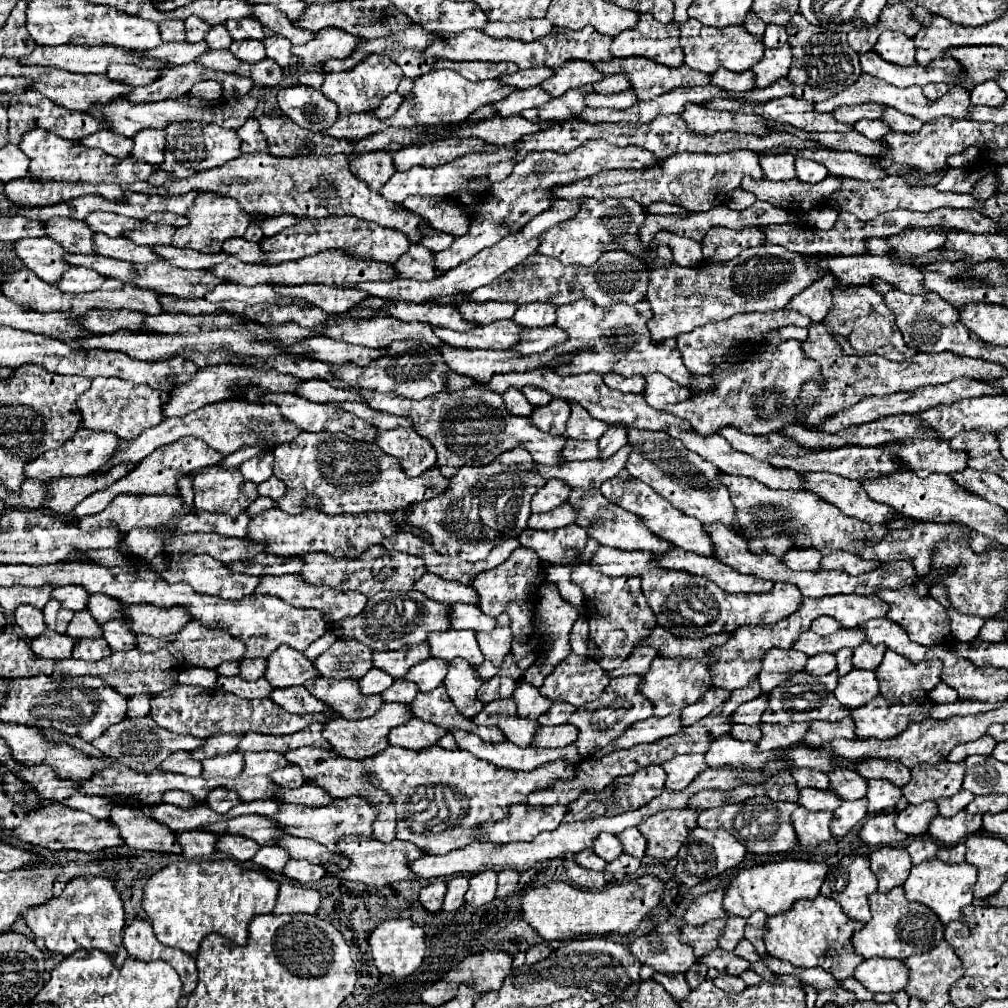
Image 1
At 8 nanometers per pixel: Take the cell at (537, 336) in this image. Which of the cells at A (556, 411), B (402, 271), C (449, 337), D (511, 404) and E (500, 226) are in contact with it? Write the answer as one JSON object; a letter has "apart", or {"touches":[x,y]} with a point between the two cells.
{"A":"apart","B":"apart","C":{"touches":[518,340]},"D":"apart","E":"apart"}

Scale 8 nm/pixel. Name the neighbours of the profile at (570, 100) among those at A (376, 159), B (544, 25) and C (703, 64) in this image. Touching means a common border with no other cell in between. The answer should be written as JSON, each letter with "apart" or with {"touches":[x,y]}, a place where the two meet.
{"A":"apart","B":"apart","C":"apart"}

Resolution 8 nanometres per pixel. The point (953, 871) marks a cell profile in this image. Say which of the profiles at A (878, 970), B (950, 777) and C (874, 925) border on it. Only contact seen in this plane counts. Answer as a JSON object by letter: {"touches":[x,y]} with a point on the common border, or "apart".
{"A":"apart","B":"apart","C":{"touches":[924,905]}}

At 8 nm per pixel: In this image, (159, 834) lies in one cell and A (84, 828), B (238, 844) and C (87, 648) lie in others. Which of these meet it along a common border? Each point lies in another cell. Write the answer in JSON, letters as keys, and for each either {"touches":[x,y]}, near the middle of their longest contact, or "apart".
{"A":{"touches":[117,830]},"B":"apart","C":"apart"}

